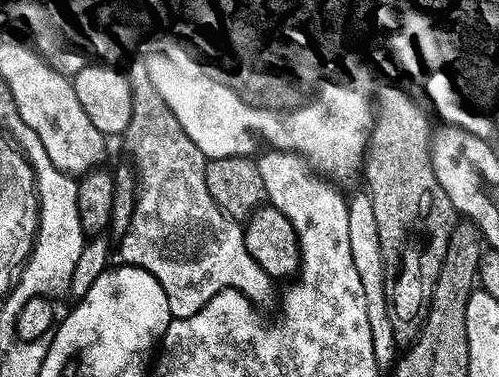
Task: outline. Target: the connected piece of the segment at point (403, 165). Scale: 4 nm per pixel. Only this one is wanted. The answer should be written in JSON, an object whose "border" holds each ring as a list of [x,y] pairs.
{"border":[[[396,87],[383,88],[378,99],[378,114],[368,141],[368,153],[364,157],[363,178],[368,178],[367,194],[372,196],[374,218],[378,220],[378,238],[382,241],[382,261],[386,269],[386,297],[390,305],[390,317],[394,325],[397,344],[411,345],[420,338],[428,320],[434,297],[434,285],[438,285],[438,273],[446,261],[446,249],[450,249],[450,237],[454,233],[458,216],[446,189],[438,182],[432,164],[432,137],[434,126],[428,115],[407,95]]]}

